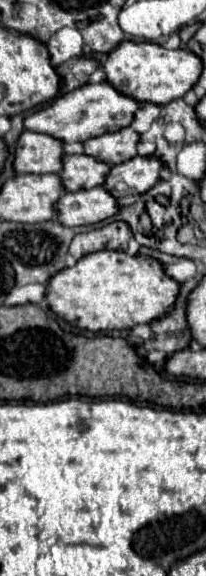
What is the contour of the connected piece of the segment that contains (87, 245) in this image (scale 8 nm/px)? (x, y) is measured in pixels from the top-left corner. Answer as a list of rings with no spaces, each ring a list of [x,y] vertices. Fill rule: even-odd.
[[[112,221],[100,229],[92,229],[86,233],[80,233],[72,239],[68,253],[74,259],[80,259],[88,253],[102,251],[102,249],[114,249],[114,251],[126,251],[128,241],[132,239],[132,229],[126,225],[126,221]]]

